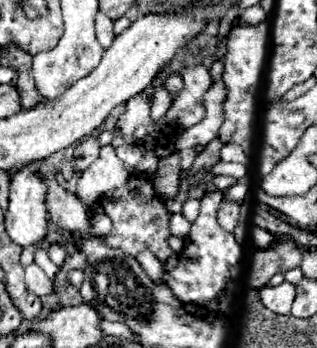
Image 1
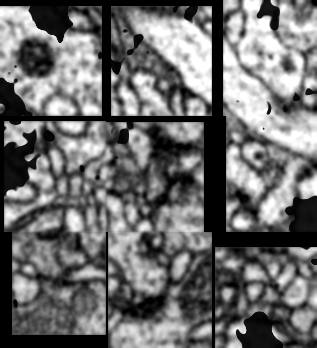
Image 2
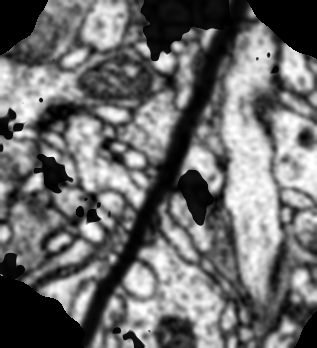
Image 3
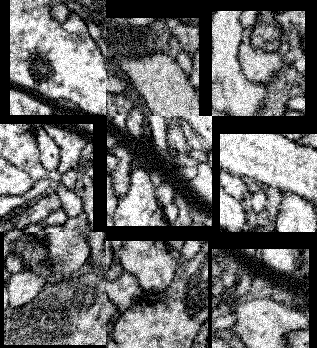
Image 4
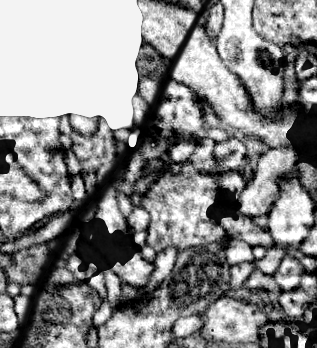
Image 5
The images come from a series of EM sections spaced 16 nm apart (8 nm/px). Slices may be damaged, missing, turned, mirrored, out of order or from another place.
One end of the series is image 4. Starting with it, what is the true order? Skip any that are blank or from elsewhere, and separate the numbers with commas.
4, 1, 2, 3, 5

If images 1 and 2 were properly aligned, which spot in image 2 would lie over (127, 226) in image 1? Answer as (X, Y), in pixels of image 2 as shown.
(193, 230)

